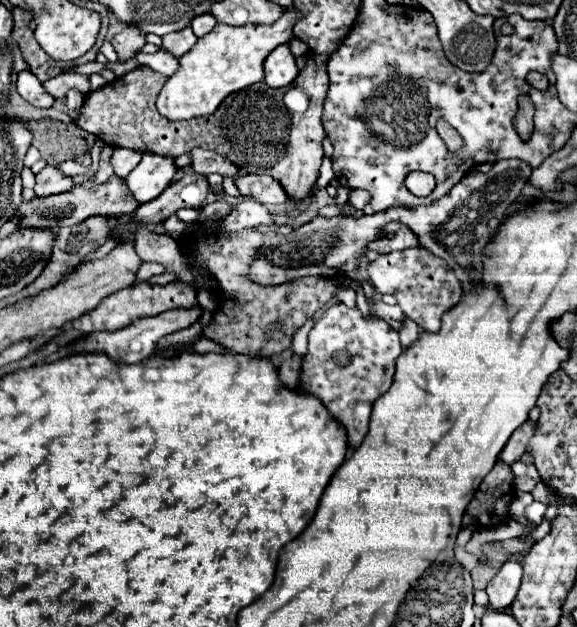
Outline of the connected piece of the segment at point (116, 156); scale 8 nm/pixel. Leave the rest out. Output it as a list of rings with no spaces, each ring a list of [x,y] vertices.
[[[115,148],[113,156],[111,156],[111,166],[117,176],[127,176],[139,164],[141,156],[143,156],[143,152],[133,152],[129,148]]]

